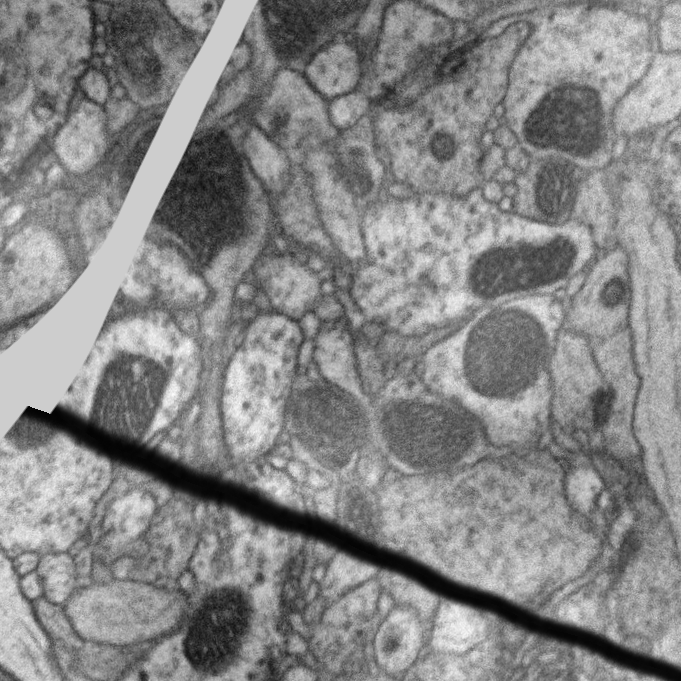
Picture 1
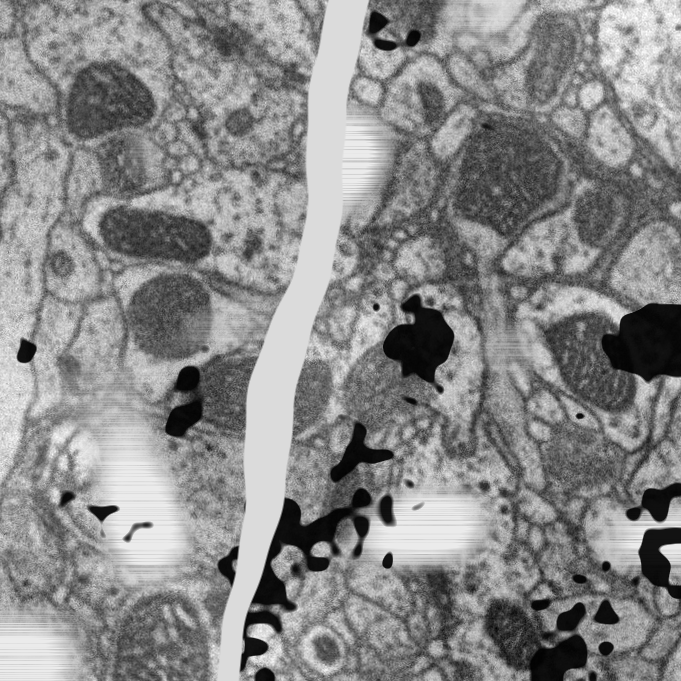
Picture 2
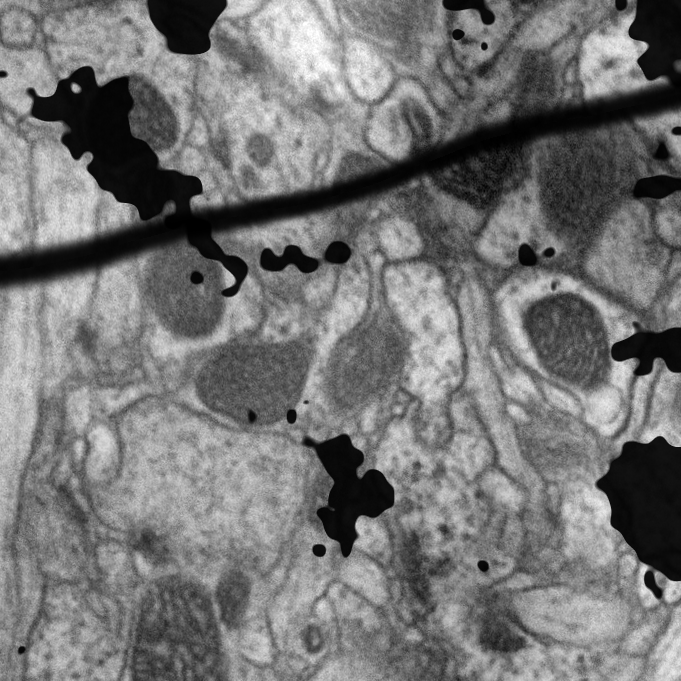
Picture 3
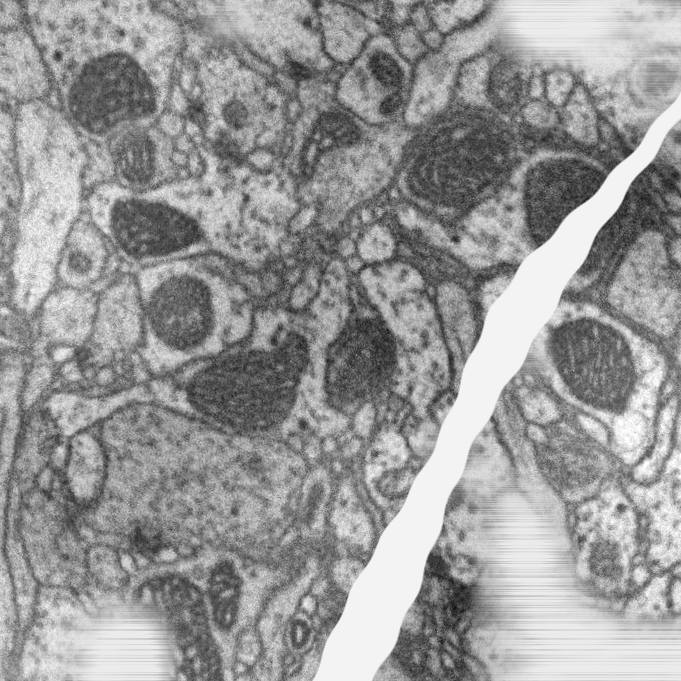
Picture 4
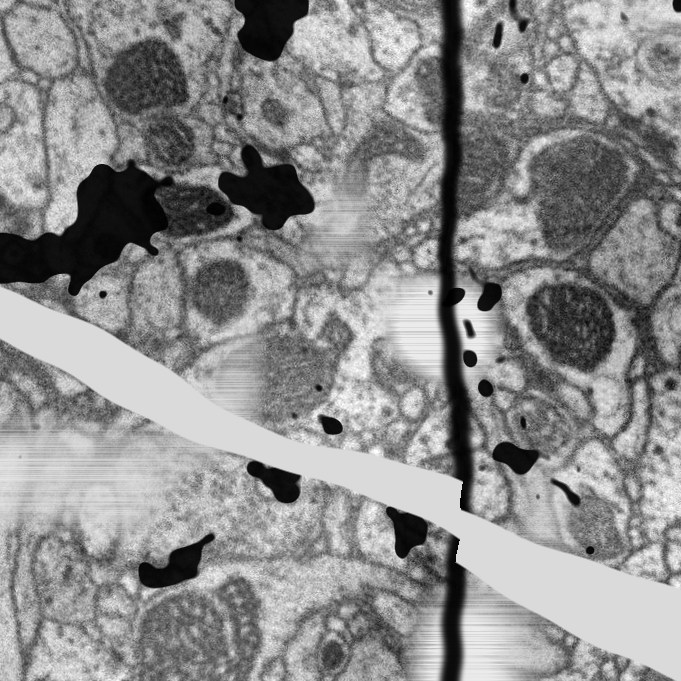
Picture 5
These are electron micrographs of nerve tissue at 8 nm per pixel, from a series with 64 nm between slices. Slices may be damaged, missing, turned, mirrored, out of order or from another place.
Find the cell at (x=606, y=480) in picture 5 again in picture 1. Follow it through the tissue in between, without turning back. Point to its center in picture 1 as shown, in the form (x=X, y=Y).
(x=126, y=518)

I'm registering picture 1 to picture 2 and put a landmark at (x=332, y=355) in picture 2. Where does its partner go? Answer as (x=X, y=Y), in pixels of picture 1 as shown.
(x=378, y=391)

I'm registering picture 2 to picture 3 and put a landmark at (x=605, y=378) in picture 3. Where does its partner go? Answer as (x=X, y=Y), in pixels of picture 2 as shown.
(x=628, y=395)

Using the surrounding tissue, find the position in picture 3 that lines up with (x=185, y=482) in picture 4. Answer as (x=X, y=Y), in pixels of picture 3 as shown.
(x=194, y=480)

